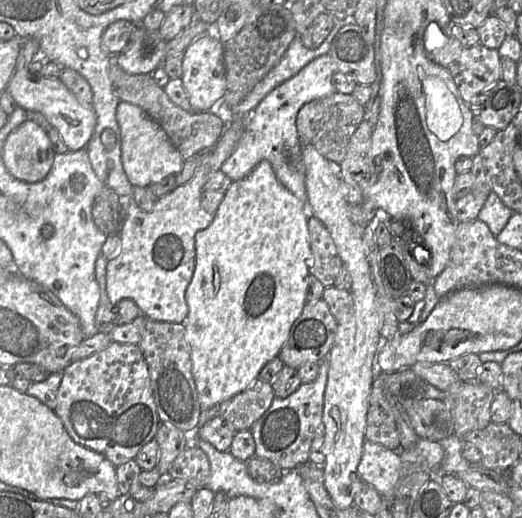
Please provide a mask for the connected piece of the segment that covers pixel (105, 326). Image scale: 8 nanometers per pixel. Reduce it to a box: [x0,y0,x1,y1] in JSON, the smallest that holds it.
[95,254,141,333]

